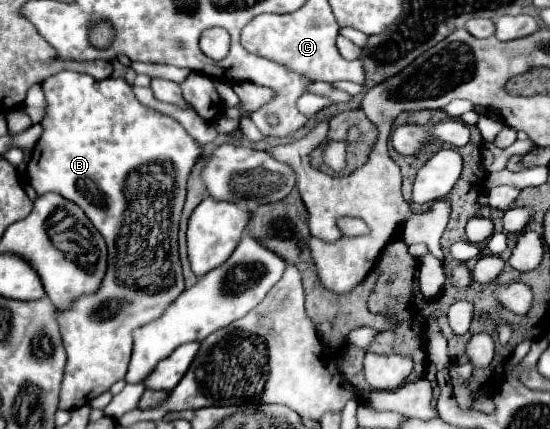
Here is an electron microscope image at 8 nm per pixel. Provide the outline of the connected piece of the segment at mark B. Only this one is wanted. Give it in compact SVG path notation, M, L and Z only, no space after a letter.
M63 70L49 76L41 88L47 108L41 120L43 134L35 144L27 164L27 180L37 190L37 194L59 192L67 200L79 204L101 236L107 238L109 248L107 274L99 290L81 296L67 310L57 308L57 324L67 352L59 410L71 410L89 404L127 374L133 346L131 332L151 322L153 318L159 318L185 288L177 232L187 194L187 174L199 158L201 146L175 118L143 106L135 98L125 78L105 78L97 82L89 74Z

